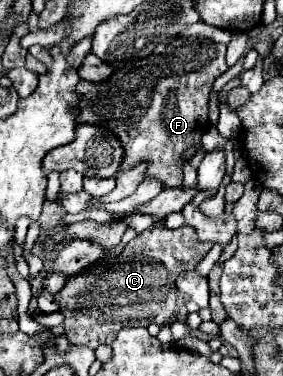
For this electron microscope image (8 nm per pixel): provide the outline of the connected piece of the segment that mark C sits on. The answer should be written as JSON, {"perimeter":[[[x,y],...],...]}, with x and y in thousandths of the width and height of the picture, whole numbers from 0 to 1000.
{"perimeter":[[[640,598],[633,609],[590,609],[590,604],[534,604],[505,614],[491,630],[456,641],[442,662],[420,673],[420,684],[392,684],[371,673],[364,689],[343,699],[314,705],[300,721],[237,737],[230,763],[244,758],[244,790],[201,785],[208,801],[208,832],[223,832],[230,854],[230,880],[223,891],[237,896],[244,912],[293,912],[314,923],[343,923],[357,912],[392,912],[406,891],[442,875],[442,870],[519,870],[527,859],[555,864],[590,864],[625,827],[618,806],[618,742],[633,737],[640,721],[686,718],[696,699],[724,684],[724,673],[746,662],[746,646],[710,646],[696,636],[696,620],[682,620],[682,604]]]}

